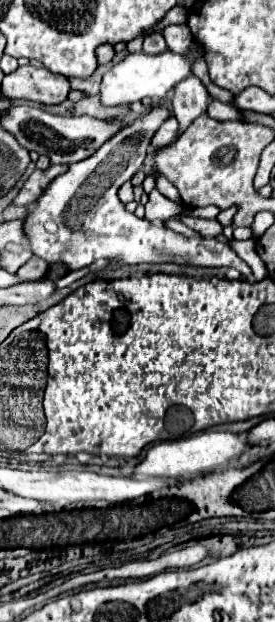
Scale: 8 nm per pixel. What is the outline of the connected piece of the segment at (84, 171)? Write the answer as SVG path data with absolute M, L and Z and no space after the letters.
M155 106L141 118L133 120L121 132L107 140L89 160L71 164L69 170L53 180L37 200L33 212L25 218L25 232L31 240L35 256L53 262L65 262L69 270L91 266L99 258L109 258L125 264L139 262L177 262L193 266L233 266L245 278L253 272L251 268L225 244L215 238L185 238L163 224L139 220L129 214L117 196L117 190L133 178L143 166L145 156L151 150L153 132L161 126L171 112L165 106Z

